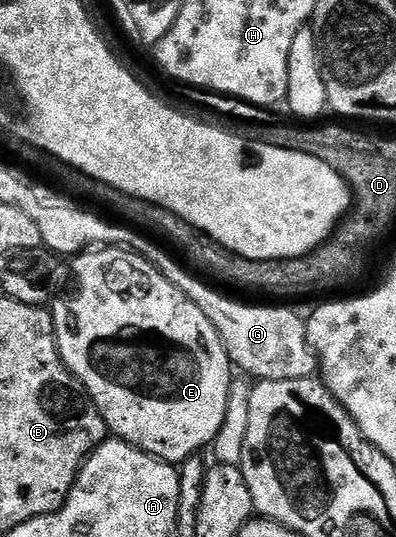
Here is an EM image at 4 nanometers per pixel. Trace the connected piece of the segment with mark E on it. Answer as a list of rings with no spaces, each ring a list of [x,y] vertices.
[[[113,245],[103,246],[101,249],[87,249],[73,256],[74,275],[78,278],[78,295],[71,299],[62,299],[52,307],[54,316],[54,336],[58,342],[58,352],[64,365],[76,378],[81,381],[82,388],[90,395],[90,400],[96,405],[100,417],[104,417],[106,430],[115,439],[122,439],[134,447],[139,447],[144,453],[163,459],[166,463],[181,465],[193,460],[197,451],[206,451],[211,446],[214,438],[220,433],[224,425],[225,415],[228,413],[229,385],[232,380],[232,364],[228,353],[222,344],[220,333],[204,317],[204,313],[189,299],[164,273],[157,271],[143,255],[124,247]]]

